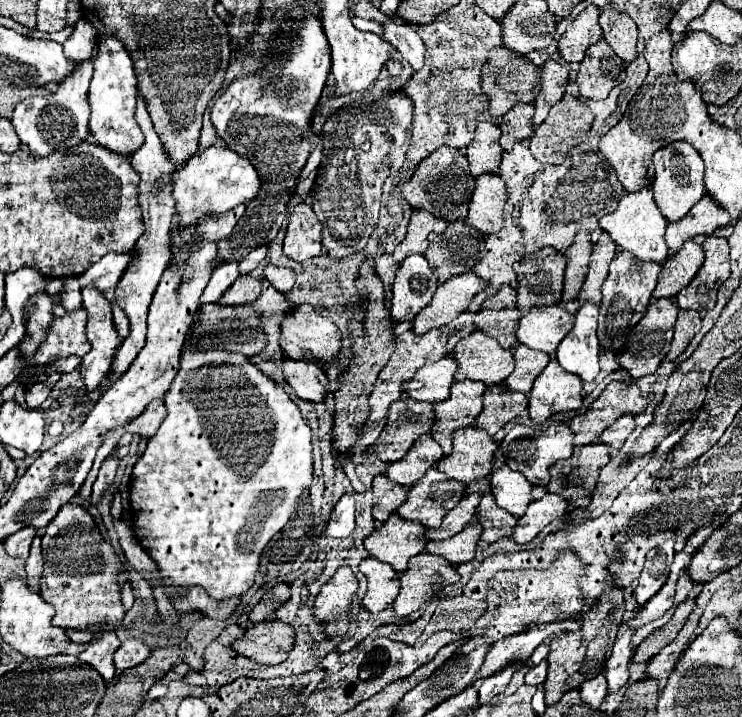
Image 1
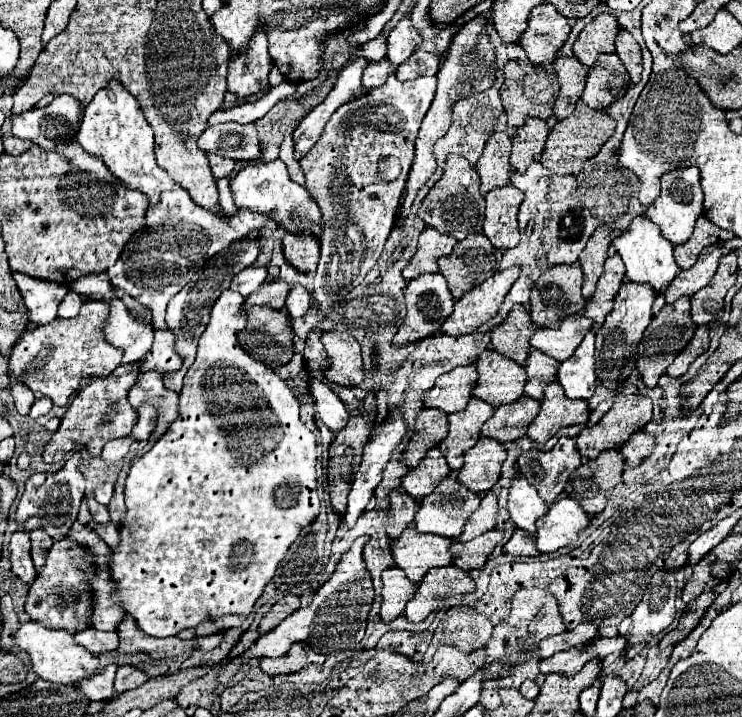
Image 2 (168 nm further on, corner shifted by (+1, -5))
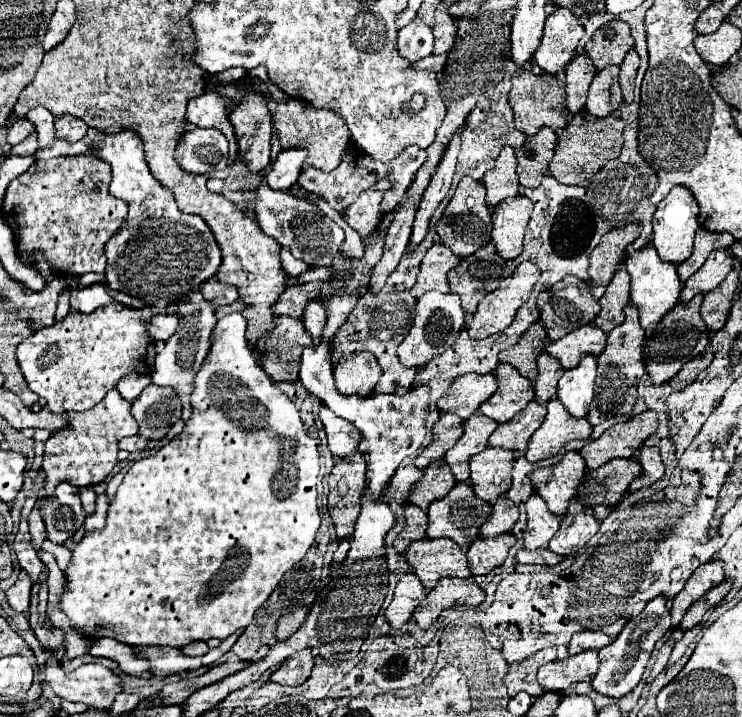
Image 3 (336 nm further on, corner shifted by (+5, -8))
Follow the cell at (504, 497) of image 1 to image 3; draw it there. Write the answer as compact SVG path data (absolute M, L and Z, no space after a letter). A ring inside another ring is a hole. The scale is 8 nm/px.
M531 494L525 500L525 510L527 510L527 530L523 532L523 542L527 550L535 548L547 548L547 542L559 528L559 516L551 514L539 498L539 494Z

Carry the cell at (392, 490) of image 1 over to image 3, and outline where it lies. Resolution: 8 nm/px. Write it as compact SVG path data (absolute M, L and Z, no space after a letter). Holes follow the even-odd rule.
M405 504L403 514L405 514L405 528L393 542L393 548L397 552L405 552L411 540L425 538L425 526L427 526L427 514L419 506Z

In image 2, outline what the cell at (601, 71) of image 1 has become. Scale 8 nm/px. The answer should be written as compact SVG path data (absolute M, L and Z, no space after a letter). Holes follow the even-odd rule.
M615 53L599 55L595 67L589 69L585 91L581 95L583 103L591 109L607 109L611 103L621 99L629 89L629 75Z

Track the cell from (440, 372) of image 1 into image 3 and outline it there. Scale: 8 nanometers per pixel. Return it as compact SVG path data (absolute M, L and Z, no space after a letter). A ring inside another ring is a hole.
M463 374L451 382L449 392L439 398L437 408L467 420L495 390L497 382L493 374Z

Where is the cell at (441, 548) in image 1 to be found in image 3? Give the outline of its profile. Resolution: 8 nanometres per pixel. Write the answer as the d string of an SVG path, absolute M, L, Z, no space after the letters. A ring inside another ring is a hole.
M499 534L499 538L489 538L489 540L475 540L469 548L467 548L467 560L469 560L469 568L473 574L489 574L493 572L493 568L501 566L507 550L515 544L515 536L513 534Z

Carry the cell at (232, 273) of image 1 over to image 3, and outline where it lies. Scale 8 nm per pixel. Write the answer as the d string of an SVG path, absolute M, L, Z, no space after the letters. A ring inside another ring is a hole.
M229 312L217 320L211 332L211 348L201 364L201 370L195 374L195 386L191 392L193 410L189 420L185 422L183 432L175 436L171 442L167 442L153 456L143 458L129 468L109 506L105 528L85 534L83 540L73 550L71 566L65 572L67 592L61 596L59 606L77 628L85 630L85 636L89 636L91 640L109 636L123 644L175 646L175 648L183 648L193 640L203 640L203 642L207 642L209 638L223 640L235 630L245 628L253 620L255 610L265 604L265 600L275 590L283 574L305 556L305 552L315 540L315 534L321 524L315 504L317 474L319 474L317 444L305 432L295 404L279 390L277 382L273 382L263 372L263 368L257 366L257 360L253 358L253 350L249 348L249 342L245 338L245 330L247 330L247 320L243 318L241 312Z

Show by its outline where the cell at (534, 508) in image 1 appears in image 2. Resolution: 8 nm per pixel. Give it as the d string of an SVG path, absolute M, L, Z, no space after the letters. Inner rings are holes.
M561 497L549 505L549 513L537 521L535 543L541 553L551 553L561 547L575 545L579 533L589 527L589 515L579 501Z

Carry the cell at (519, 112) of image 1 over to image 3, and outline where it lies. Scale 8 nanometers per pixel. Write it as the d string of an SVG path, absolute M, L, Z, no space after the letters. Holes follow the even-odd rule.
M541 128L539 134L527 136L525 144L515 148L517 154L517 174L521 186L539 186L543 174L547 174L547 164L553 158L557 146L557 136L551 128Z

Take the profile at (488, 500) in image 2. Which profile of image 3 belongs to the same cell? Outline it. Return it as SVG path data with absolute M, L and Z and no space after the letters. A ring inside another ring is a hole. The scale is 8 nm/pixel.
M505 496L497 498L497 502L493 504L491 516L479 528L479 536L481 538L495 538L503 532L511 532L517 518L519 518L519 508L511 500L507 500Z

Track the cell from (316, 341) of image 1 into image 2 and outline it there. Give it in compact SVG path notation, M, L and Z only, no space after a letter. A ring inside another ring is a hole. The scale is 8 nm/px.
M327 331L323 333L323 345L331 357L331 369L327 371L327 379L345 385L357 387L363 381L363 357L361 345L355 341L351 333Z

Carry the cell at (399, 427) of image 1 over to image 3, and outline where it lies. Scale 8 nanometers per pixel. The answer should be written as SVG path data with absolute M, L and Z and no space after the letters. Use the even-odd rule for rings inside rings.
M441 414L439 420L433 424L431 434L433 440L427 448L423 448L423 452L415 458L415 466L419 470L425 470L425 466L429 466L429 462L443 458L443 454L459 440L461 434L461 426L463 420L455 414Z

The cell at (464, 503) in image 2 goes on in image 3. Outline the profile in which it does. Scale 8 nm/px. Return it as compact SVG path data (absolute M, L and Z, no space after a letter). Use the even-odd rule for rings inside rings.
M457 482L445 498L431 502L427 538L451 538L459 546L469 546L479 538L479 526L487 520L487 514L491 514L491 504L479 500L467 482Z

